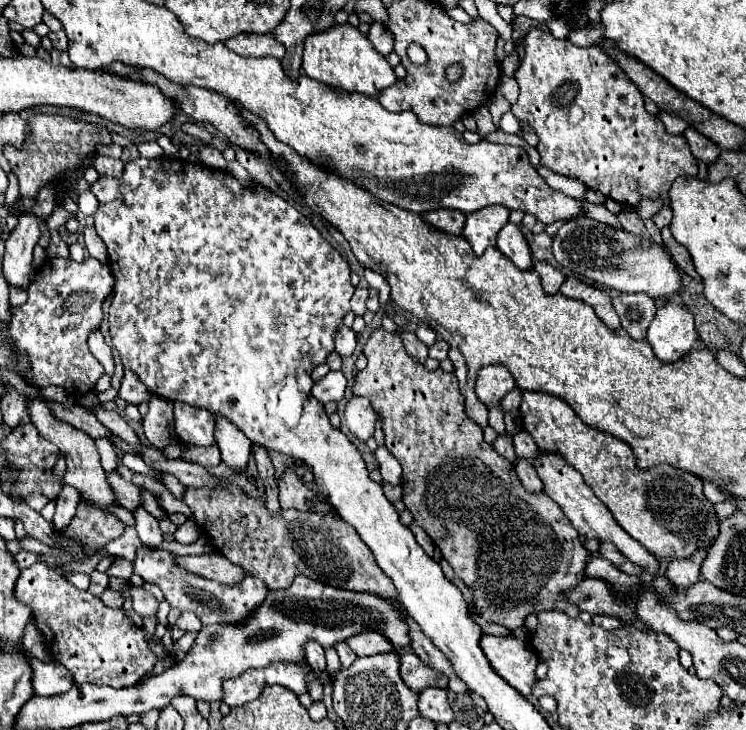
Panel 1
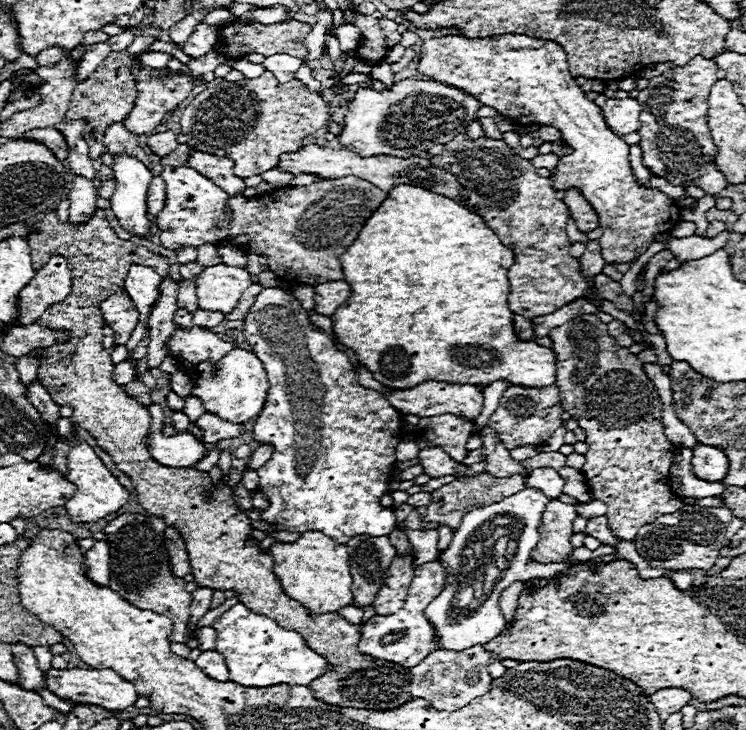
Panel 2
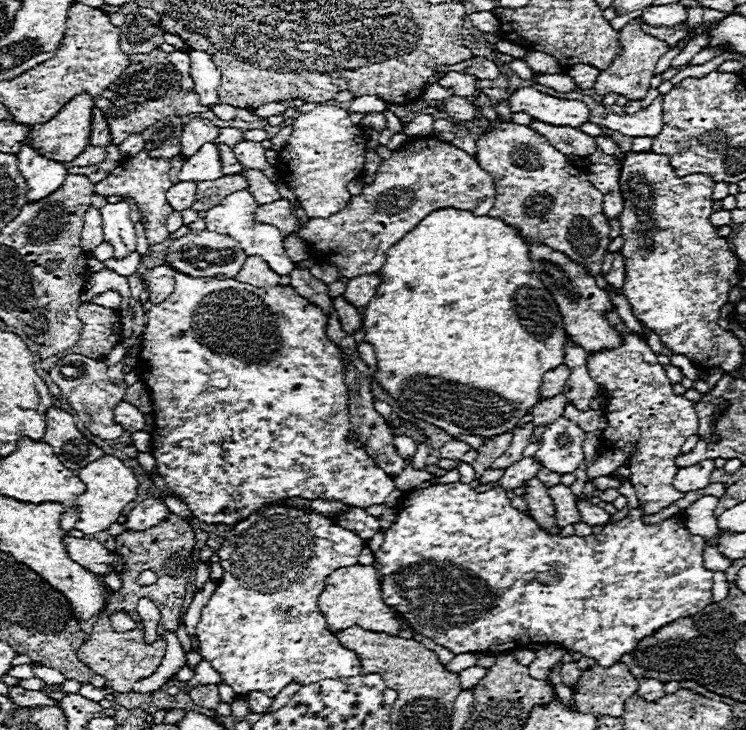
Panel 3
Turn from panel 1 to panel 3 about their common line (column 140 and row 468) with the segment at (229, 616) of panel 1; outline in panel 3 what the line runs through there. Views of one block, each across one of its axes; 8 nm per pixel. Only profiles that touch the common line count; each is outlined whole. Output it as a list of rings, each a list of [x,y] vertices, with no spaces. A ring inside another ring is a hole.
[[[558,418],[548,424],[542,438],[542,448],[534,454],[538,462],[542,462],[548,470],[558,474],[570,474],[584,462],[582,442],[586,432],[580,430],[574,422],[566,418]]]

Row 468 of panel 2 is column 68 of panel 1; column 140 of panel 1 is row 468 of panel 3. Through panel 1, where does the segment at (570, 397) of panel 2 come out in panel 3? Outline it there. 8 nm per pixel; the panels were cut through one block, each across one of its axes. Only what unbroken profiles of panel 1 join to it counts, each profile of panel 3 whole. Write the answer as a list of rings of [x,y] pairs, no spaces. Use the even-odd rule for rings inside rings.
[[[610,312],[608,320],[614,328],[624,332],[622,336],[626,342],[614,350],[588,354],[588,372],[596,384],[606,390],[604,416],[608,420],[608,428],[600,438],[608,448],[626,452],[626,464],[632,472],[630,484],[636,490],[640,506],[646,514],[656,514],[684,496],[672,486],[674,474],[678,472],[674,458],[680,454],[680,446],[686,438],[698,434],[698,416],[694,402],[674,394],[658,356],[648,348],[648,344],[630,332],[616,312]]]

